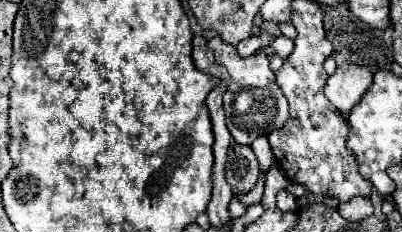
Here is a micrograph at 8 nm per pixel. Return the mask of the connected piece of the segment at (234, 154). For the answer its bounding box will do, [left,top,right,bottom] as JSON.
[226,144,260,194]

